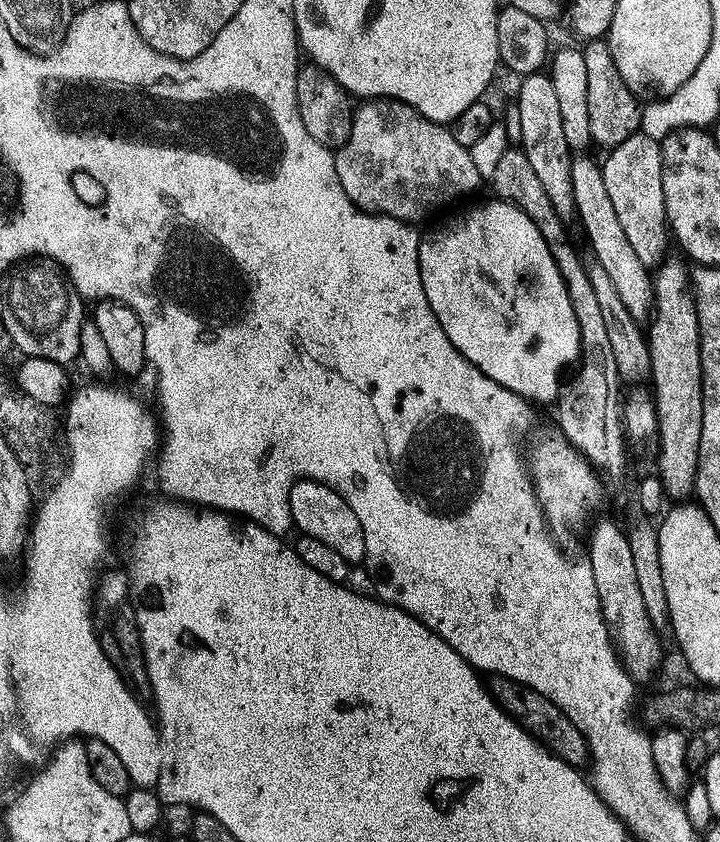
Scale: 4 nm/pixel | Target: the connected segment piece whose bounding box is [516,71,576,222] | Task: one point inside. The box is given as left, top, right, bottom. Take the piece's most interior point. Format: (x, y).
(545, 144)

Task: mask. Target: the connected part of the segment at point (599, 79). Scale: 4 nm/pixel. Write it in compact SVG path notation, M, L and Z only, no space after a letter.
M603 39L590 40L583 45L586 58L586 80L588 82L588 101L590 102L590 128L592 144L601 144L604 150L617 148L626 138L637 135L641 131L641 101L636 93L631 92L622 82L618 70L612 61L612 51Z

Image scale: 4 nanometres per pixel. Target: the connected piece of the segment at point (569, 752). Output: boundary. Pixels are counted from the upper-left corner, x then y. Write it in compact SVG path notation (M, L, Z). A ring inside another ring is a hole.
M493 675L491 680L490 694L496 699L496 703L513 720L519 722L530 736L536 737L537 741L543 744L555 759L565 760L568 767L577 770L583 769L584 763L584 767L589 763L588 743L582 730L578 730L578 726L574 726L574 722L570 722L570 718L566 718L566 714L562 714L562 710L558 710L554 702L550 702L550 698L538 694L538 690L528 688L525 684L517 684L514 680L508 680L505 676Z

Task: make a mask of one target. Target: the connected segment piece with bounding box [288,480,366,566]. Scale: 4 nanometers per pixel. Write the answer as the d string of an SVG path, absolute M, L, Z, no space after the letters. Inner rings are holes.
M298 480L290 490L290 520L296 532L316 538L336 550L349 566L361 563L366 554L366 538L354 510L336 491L322 482Z

